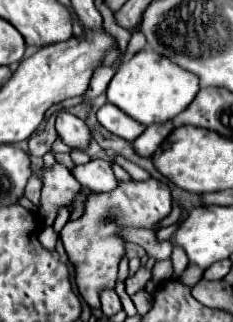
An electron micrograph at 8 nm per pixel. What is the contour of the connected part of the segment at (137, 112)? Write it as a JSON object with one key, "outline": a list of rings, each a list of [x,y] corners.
{"outline":[[[143,48],[141,52],[133,54],[129,60],[125,60],[113,80],[107,88],[107,100],[121,108],[125,114],[141,122],[143,126],[155,124],[155,122],[167,122],[175,114],[183,112],[193,98],[199,92],[199,78],[181,66],[173,64],[161,54],[155,54],[153,50]]]}

